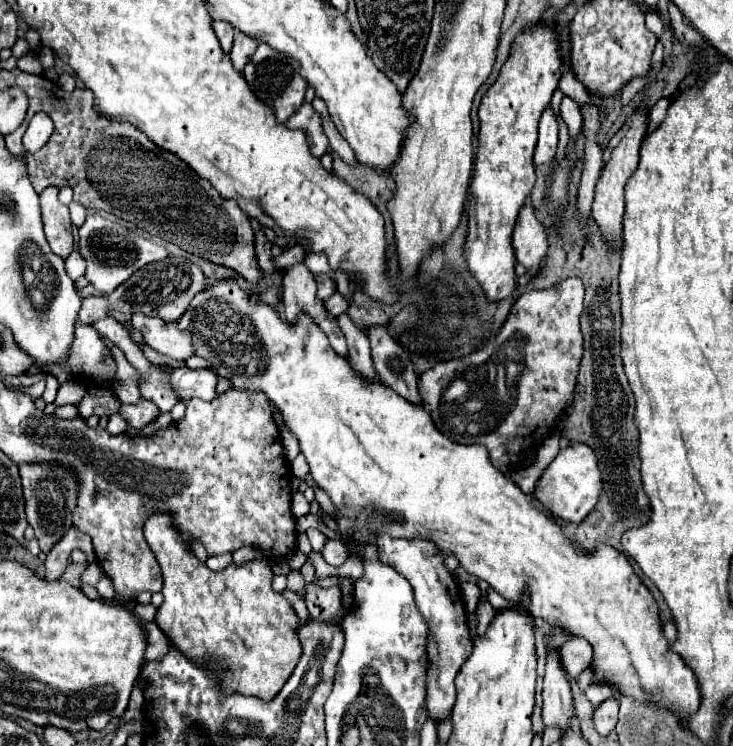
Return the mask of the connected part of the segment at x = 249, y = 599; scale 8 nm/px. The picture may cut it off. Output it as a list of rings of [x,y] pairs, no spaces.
[[[153,515],[145,523],[145,539],[157,557],[163,569],[163,603],[157,609],[157,625],[169,637],[171,645],[185,653],[187,659],[195,661],[203,669],[215,671],[219,679],[219,689],[225,695],[243,693],[251,697],[259,697],[263,701],[271,701],[281,685],[291,677],[299,657],[301,657],[301,641],[297,637],[299,617],[291,603],[271,589],[273,571],[267,561],[251,561],[245,565],[229,565],[223,571],[211,571],[203,565],[191,549],[181,541],[177,529],[171,525],[169,515]]]

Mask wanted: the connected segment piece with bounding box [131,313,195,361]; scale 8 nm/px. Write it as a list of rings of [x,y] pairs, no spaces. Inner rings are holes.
[[[135,313],[131,317],[131,323],[133,323],[133,327],[141,329],[147,345],[153,347],[155,351],[159,351],[171,359],[181,359],[181,361],[195,355],[191,333],[179,329],[177,321],[165,323],[159,317]]]

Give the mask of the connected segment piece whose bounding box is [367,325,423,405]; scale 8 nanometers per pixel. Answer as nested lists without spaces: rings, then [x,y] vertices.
[[[373,325],[367,329],[371,341],[371,355],[379,381],[405,397],[413,405],[423,405],[417,391],[417,375],[409,353],[389,335],[389,327]]]

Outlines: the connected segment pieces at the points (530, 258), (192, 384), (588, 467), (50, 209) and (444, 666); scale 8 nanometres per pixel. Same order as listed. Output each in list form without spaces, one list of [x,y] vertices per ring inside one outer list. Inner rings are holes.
[[[525,201],[525,205],[521,207],[511,237],[517,261],[529,271],[539,271],[549,243],[547,243],[547,231],[535,217],[535,211],[529,201]]]
[[[163,367],[171,375],[173,389],[179,393],[181,401],[199,397],[203,401],[213,401],[217,397],[217,375],[211,369],[187,369],[187,367]]]
[[[573,443],[567,445],[557,453],[557,457],[551,461],[551,465],[541,475],[533,497],[557,519],[561,521],[583,521],[591,509],[597,505],[601,493],[601,473],[597,467],[597,457],[585,443]]]
[[[45,187],[39,193],[39,199],[49,247],[55,255],[67,259],[69,253],[73,251],[73,233],[71,233],[73,225],[69,219],[69,209],[57,199],[57,193],[59,193],[57,187]]]
[[[375,533],[375,547],[377,547],[377,559],[393,567],[411,583],[417,607],[423,613],[425,621],[429,623],[431,667],[429,667],[429,687],[427,687],[427,711],[435,723],[441,723],[451,715],[455,703],[455,683],[453,683],[455,675],[461,669],[461,665],[469,659],[469,653],[473,651],[469,639],[469,627],[467,627],[467,613],[459,595],[459,585],[453,573],[443,563],[445,561],[443,551],[431,541],[395,539],[387,533]]]

